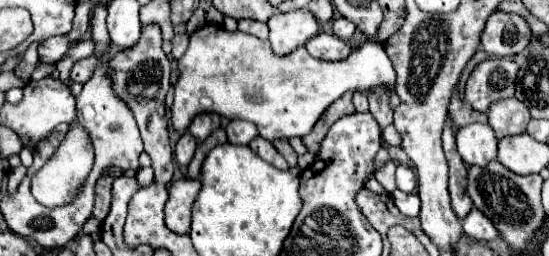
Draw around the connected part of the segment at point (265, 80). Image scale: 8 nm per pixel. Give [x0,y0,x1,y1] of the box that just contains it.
[170,25,400,141]

